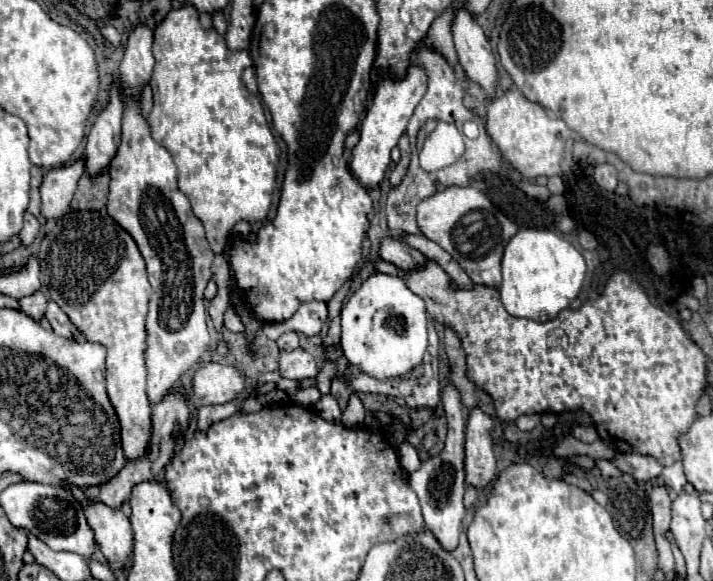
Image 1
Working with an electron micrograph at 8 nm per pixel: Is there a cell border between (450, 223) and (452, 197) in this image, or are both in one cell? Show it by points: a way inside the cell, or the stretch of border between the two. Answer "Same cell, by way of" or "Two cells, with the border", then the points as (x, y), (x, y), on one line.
Same cell, by way of (453, 210)

